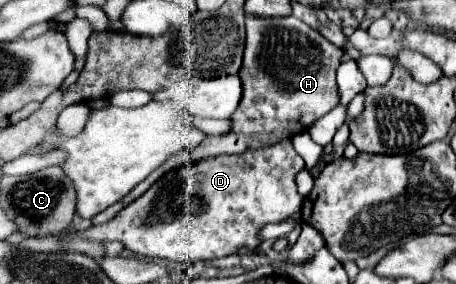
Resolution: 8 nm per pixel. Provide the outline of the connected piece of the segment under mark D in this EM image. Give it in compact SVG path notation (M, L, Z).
M284 138L264 152L254 156L252 164L244 162L244 154L218 154L202 158L194 164L184 164L168 174L164 174L158 182L154 182L138 200L128 204L118 216L102 226L92 226L86 232L74 232L78 236L86 236L98 242L118 240L128 250L152 258L166 258L174 262L200 262L212 258L224 258L234 254L234 248L244 244L250 248L258 248L258 230L270 222L282 222L290 214L302 208L302 196L296 192L294 176L304 168L304 160L292 148L290 138Z

